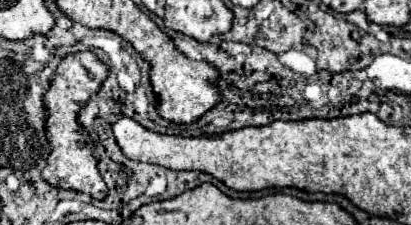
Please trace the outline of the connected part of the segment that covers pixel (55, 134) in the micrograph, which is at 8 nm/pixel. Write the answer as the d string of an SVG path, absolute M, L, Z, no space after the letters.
M81 51L73 57L69 55L61 61L57 75L51 81L51 87L45 93L45 105L49 109L47 133L49 133L49 141L53 145L53 153L49 155L43 177L53 187L73 189L79 193L87 193L95 199L107 197L107 185L97 169L97 159L93 157L93 141L89 137L89 131L85 131L77 119L79 119L83 105L101 91L105 79L109 77L109 71L111 71L109 65L103 63L91 51Z

